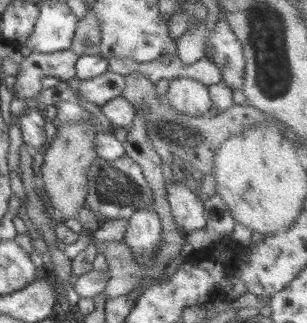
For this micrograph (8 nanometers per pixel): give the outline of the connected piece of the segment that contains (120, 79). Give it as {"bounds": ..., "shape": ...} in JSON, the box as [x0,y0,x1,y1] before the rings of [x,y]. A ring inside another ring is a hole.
{"bounds":[80,71,125,106],"shape":[[[112,71],[92,79],[80,80],[80,94],[86,101],[103,106],[107,101],[121,95],[125,89],[125,77]]]}

